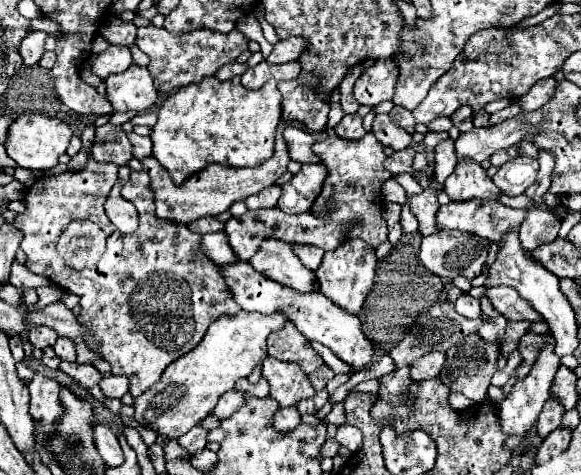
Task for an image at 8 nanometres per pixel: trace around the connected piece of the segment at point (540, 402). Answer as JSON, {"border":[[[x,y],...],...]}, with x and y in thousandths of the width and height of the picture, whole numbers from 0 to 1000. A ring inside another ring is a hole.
{"border":[[[940,718],[929,739],[926,739],[926,756],[919,760],[916,768],[916,781],[912,789],[895,802],[895,806],[885,806],[881,823],[874,827],[874,836],[861,848],[857,865],[861,865],[861,891],[864,891],[864,907],[871,916],[892,916],[892,920],[905,920],[912,912],[912,903],[919,899],[940,840],[947,836],[947,811],[950,811],[950,798],[954,798],[954,785],[960,781],[964,773],[964,756],[954,739],[954,718]]]}

